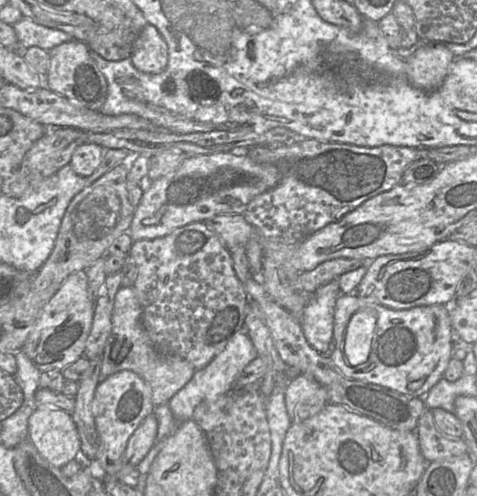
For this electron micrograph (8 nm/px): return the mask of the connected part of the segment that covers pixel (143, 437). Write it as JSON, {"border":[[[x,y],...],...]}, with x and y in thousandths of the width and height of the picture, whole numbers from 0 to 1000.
{"border":[[[323,833],[302,843],[268,887],[264,905],[254,921],[258,940],[287,940],[321,901],[331,869],[331,847]]]}

